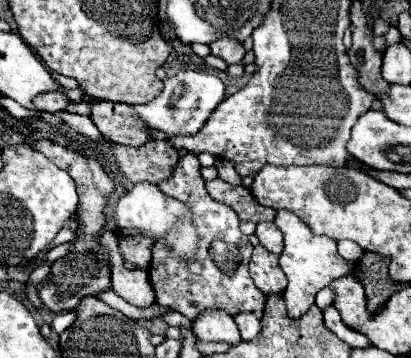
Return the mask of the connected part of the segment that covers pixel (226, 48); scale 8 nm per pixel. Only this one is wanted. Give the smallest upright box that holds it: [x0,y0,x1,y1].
[210,36,246,64]

